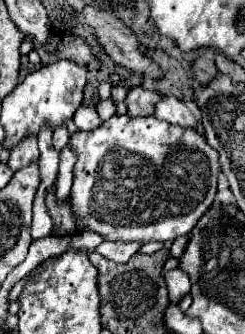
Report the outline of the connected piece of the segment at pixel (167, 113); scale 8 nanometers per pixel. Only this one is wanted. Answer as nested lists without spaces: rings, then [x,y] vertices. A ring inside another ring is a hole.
[[[163,97],[161,101],[155,103],[155,109],[153,109],[153,115],[157,119],[163,119],[163,121],[169,121],[169,123],[177,123],[177,125],[187,125],[187,127],[195,127],[195,117],[193,113],[187,109],[187,105],[177,99],[177,97]]]

